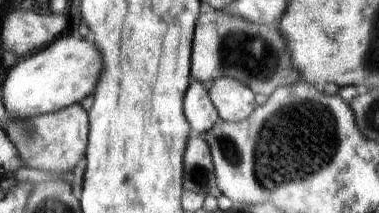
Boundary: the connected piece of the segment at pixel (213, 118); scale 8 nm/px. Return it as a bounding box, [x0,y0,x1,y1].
[185,79,220,135]

